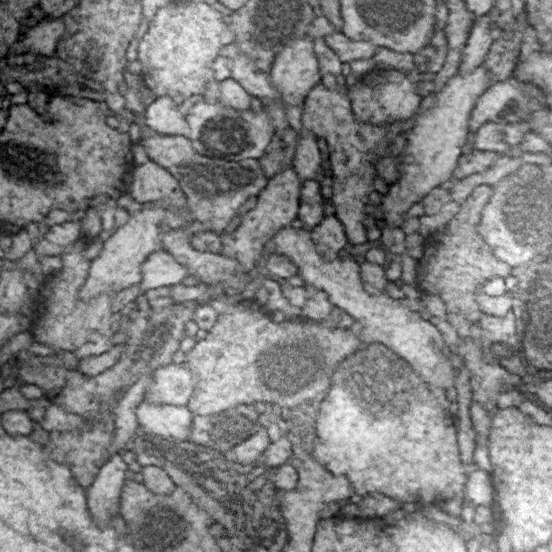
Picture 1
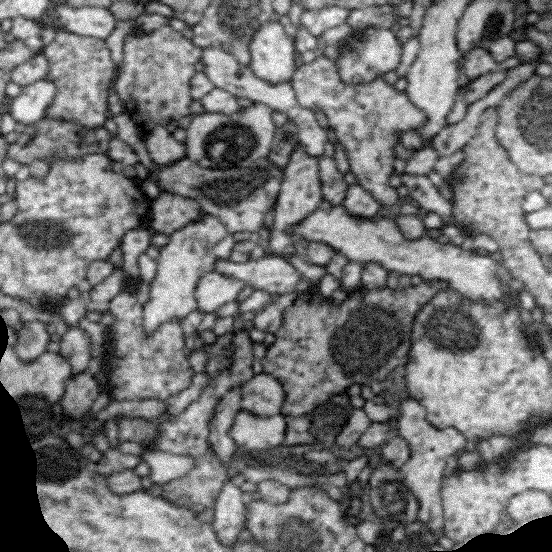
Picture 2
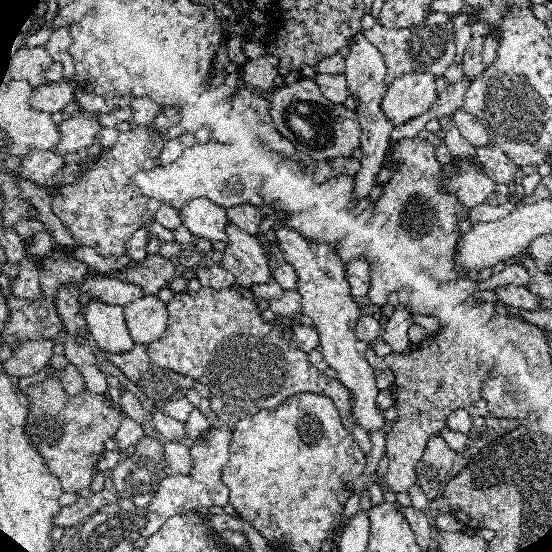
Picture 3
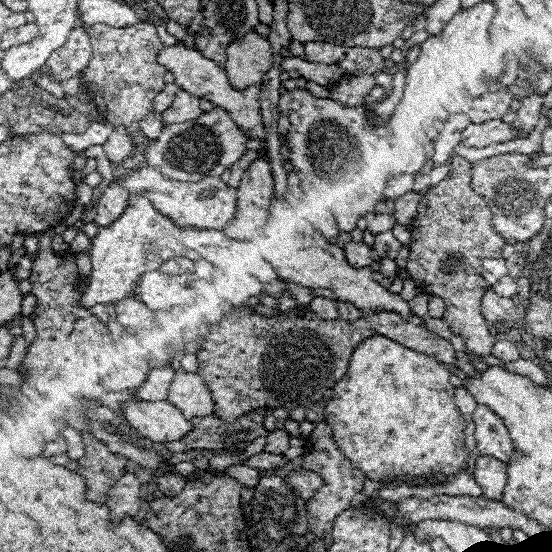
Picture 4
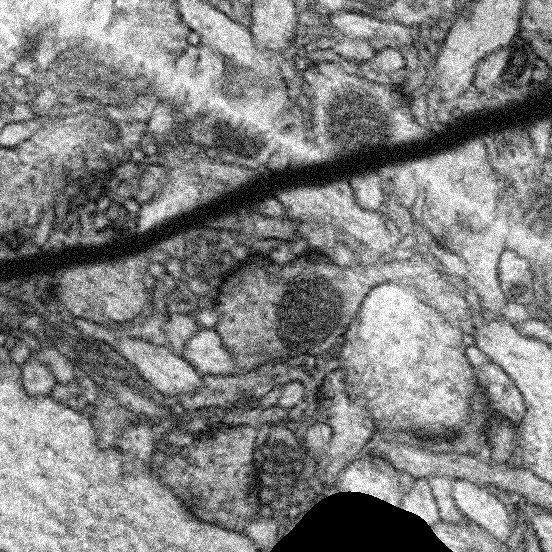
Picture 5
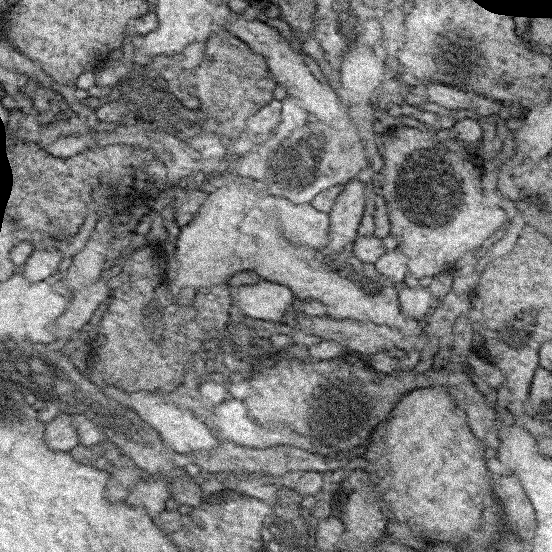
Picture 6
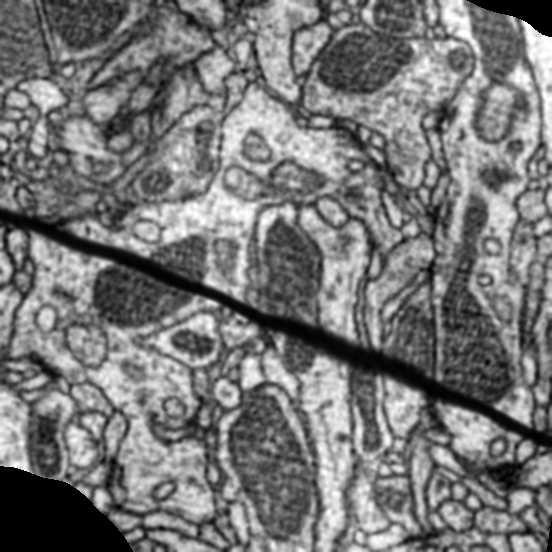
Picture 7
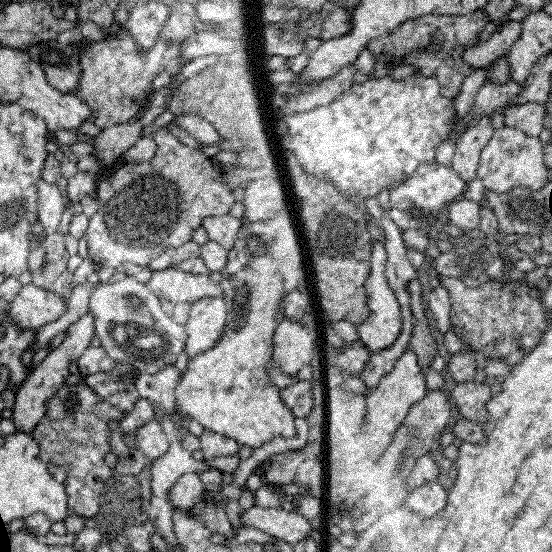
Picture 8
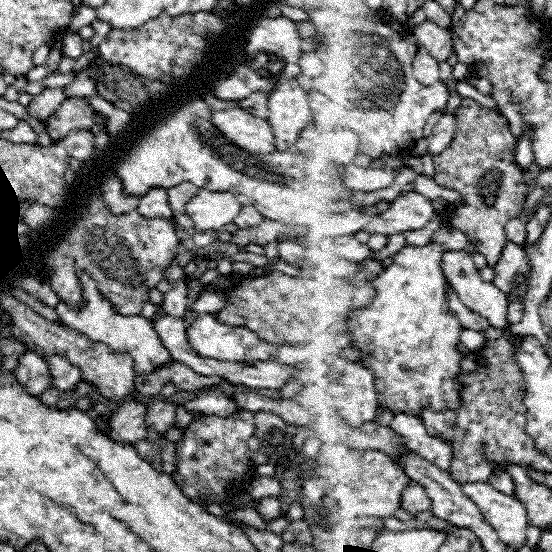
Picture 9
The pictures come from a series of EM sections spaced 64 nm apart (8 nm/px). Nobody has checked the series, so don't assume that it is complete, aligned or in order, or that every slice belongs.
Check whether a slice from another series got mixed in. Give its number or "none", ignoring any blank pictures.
7

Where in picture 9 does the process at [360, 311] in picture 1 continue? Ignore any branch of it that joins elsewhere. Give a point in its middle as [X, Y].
[169, 137]

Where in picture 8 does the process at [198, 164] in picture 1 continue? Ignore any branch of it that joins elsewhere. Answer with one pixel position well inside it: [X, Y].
[208, 317]

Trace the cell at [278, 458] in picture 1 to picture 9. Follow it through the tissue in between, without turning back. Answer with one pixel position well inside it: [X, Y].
[208, 405]

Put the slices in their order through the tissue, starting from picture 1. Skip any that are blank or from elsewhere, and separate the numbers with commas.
1, 2, 3, 4, 5, 6, 8, 9

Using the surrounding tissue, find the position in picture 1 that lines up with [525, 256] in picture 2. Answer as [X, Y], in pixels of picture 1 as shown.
[470, 337]

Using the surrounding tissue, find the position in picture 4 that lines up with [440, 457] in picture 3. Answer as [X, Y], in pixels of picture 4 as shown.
[500, 307]

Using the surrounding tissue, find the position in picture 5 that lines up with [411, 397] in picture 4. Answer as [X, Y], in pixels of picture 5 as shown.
[423, 349]

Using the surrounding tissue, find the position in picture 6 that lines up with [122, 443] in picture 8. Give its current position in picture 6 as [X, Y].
[208, 118]

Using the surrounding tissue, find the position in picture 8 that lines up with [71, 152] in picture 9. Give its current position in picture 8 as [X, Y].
[199, 542]

